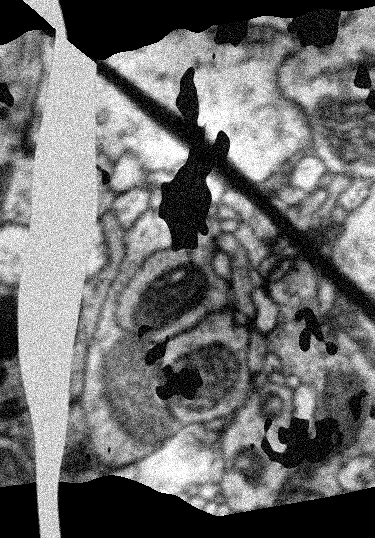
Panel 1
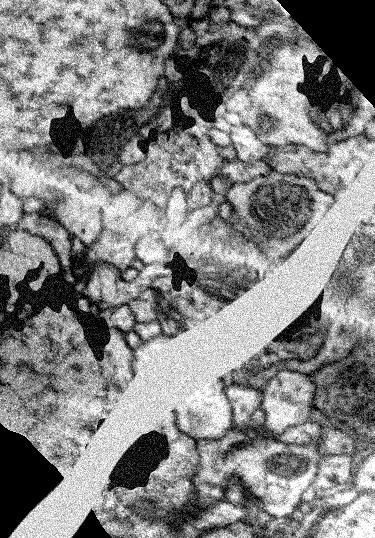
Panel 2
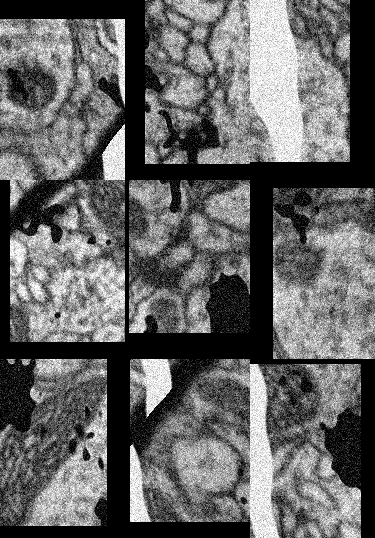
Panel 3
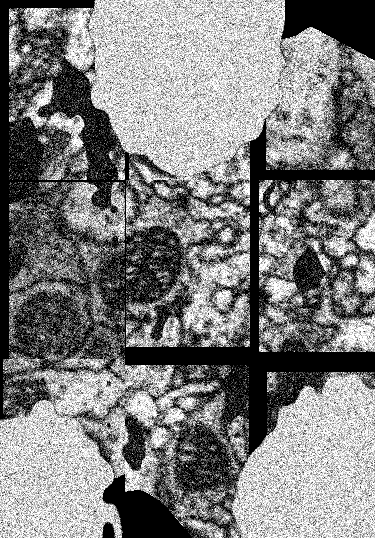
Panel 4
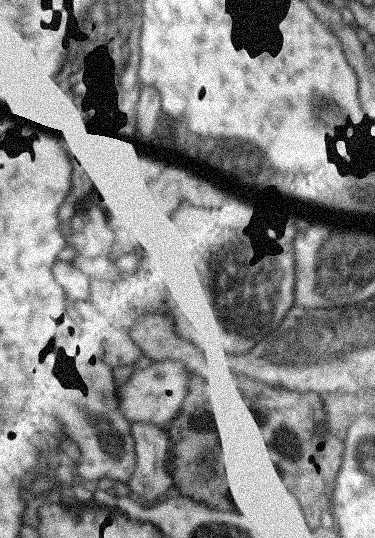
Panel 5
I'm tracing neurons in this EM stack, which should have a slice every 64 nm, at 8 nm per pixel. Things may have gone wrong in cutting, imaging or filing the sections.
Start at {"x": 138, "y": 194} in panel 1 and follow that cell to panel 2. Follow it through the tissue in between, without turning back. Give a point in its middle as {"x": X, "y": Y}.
{"x": 245, "y": 400}

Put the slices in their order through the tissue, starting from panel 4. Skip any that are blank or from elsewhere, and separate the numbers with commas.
4, 3, 2, 5, 1

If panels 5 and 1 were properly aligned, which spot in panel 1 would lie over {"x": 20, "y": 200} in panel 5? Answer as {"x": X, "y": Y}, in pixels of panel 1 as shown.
{"x": 241, "y": 141}

